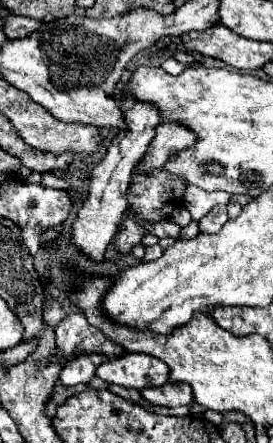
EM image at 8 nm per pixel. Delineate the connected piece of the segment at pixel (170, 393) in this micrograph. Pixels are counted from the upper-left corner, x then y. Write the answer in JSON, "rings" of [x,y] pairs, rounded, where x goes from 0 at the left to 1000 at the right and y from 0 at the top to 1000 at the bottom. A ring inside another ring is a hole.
{"rings":[[[608,865],[593,874],[549,874],[513,883],[527,901],[557,914],[601,914],[601,919],[652,919],[652,914],[703,914],[703,878],[681,865]]]}

